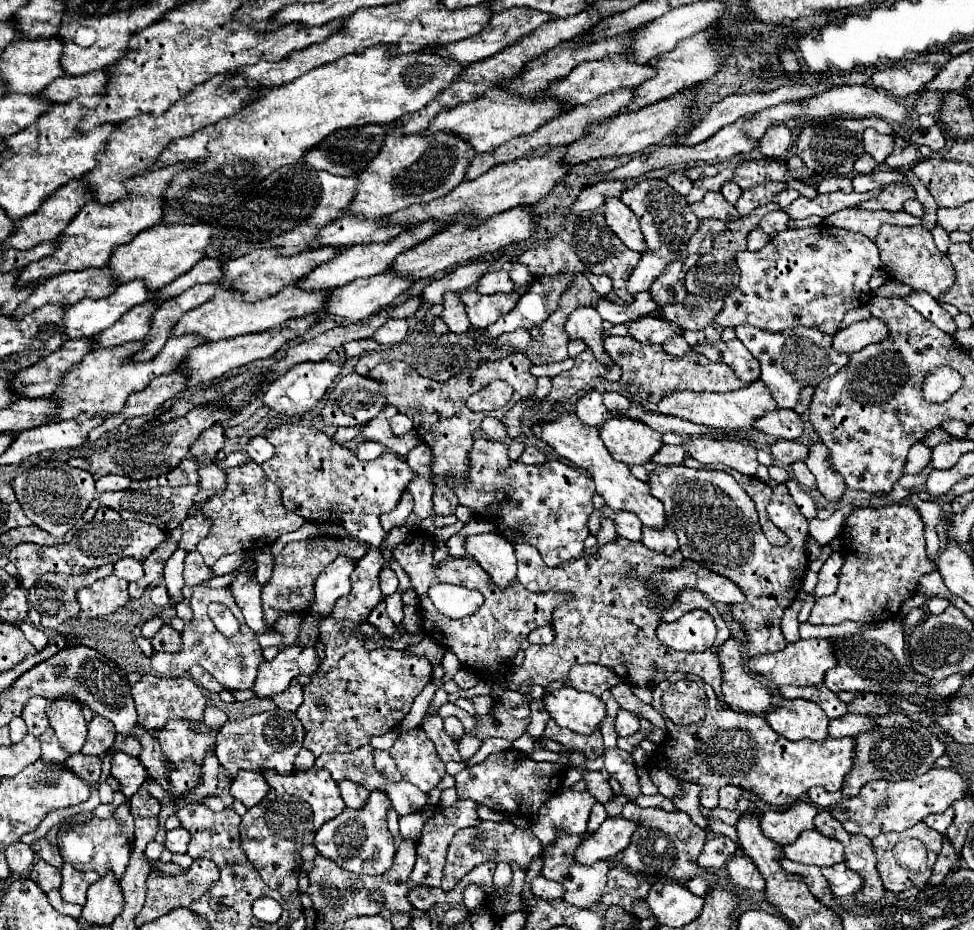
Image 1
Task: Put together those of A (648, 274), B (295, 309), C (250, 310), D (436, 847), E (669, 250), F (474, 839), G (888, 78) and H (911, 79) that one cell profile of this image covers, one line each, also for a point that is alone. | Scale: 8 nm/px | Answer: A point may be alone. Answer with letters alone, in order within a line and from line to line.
A E
B C
D
F
G H

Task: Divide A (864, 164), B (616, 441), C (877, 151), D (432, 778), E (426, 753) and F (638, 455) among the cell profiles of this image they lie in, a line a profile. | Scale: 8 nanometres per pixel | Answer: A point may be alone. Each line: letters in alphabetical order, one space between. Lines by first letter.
A
B F
C
D E

